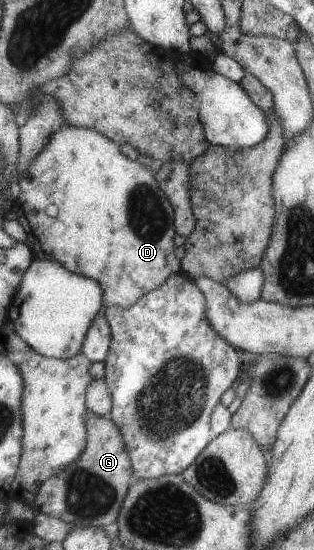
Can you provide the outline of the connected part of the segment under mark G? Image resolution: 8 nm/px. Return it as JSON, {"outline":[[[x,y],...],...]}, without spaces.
{"outline":[[[90,410],[85,414],[89,432],[87,450],[61,470],[60,474],[49,478],[41,486],[35,507],[38,512],[63,518],[77,527],[99,527],[112,529],[119,520],[123,504],[128,496],[129,482],[133,477],[130,450],[119,426],[112,419],[97,416]]]}

